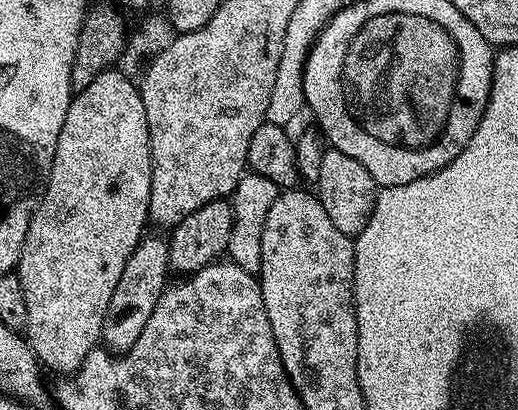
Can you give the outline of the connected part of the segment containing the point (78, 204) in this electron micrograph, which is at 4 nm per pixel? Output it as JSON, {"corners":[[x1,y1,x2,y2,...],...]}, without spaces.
{"corners":[[109,70,98,74,86,90,75,93,72,97,72,105,68,108,66,118,62,122,62,130,58,134,58,142,52,159,52,169,48,171,48,179,44,191,33,211,32,218,28,222,28,229,24,238,24,245,20,251,18,265,18,277,20,280,21,294,24,296,26,308,26,339,32,348,32,353,40,361,45,369,53,368,56,374,71,374,77,372,82,362,101,343,104,331,104,319,110,306,110,298,114,294,114,286,118,286,118,278,122,278,122,270,130,254,139,246,146,229,144,224,149,223,148,203,150,202,150,190,152,189,152,151,148,145,148,123,146,122,146,110,142,106,139,87,131,84,122,73,117,70]]}

